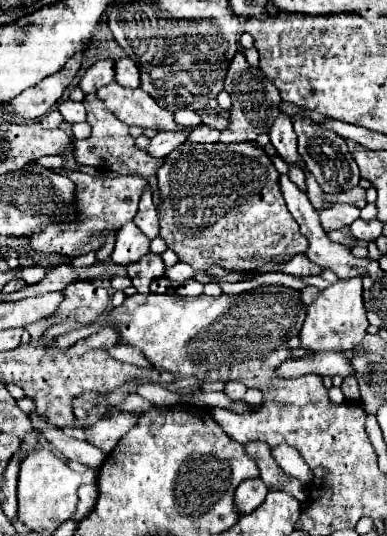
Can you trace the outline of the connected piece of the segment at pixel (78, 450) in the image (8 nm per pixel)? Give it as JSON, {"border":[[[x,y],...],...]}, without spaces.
{"border":[[[36,411],[30,413],[30,419],[32,419],[32,425],[46,437],[48,443],[52,443],[66,459],[70,461],[78,461],[90,469],[98,469],[104,461],[104,451],[100,451],[98,447],[94,447],[92,443],[88,441],[78,441],[74,437],[68,437],[64,435],[64,431],[48,421],[44,421],[42,417],[36,415]]]}

